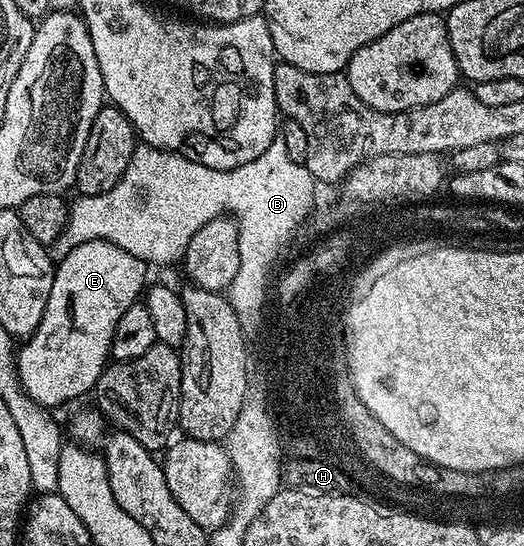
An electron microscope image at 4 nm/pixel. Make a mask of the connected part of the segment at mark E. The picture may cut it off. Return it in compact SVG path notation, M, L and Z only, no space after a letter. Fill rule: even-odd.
M88 240L79 246L71 246L61 257L62 259L57 259L54 268L52 292L48 292L48 308L44 308L44 320L40 320L36 332L16 350L18 383L25 390L27 398L47 408L62 406L73 398L84 397L85 394L87 397L93 391L98 377L108 365L110 345L114 339L116 324L120 324L120 316L124 316L130 305L139 301L147 285L147 263L111 242Z

